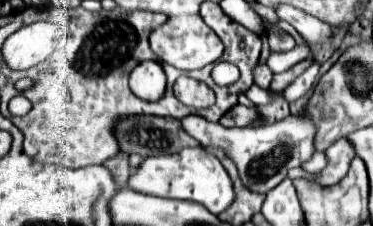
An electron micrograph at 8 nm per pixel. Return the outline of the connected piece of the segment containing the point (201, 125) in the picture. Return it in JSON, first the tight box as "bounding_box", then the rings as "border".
{"bounding_box":[181,114,315,194],"border":[[[197,114],[187,116],[181,122],[183,122],[183,130],[195,140],[199,140],[201,146],[223,150],[227,158],[235,162],[243,186],[259,194],[267,194],[281,180],[287,178],[287,172],[291,168],[301,166],[315,152],[313,148],[315,126],[303,114],[287,116],[285,120],[279,120],[273,124],[249,126],[249,128],[225,128],[219,122],[207,122],[203,116],[197,116]]]}

